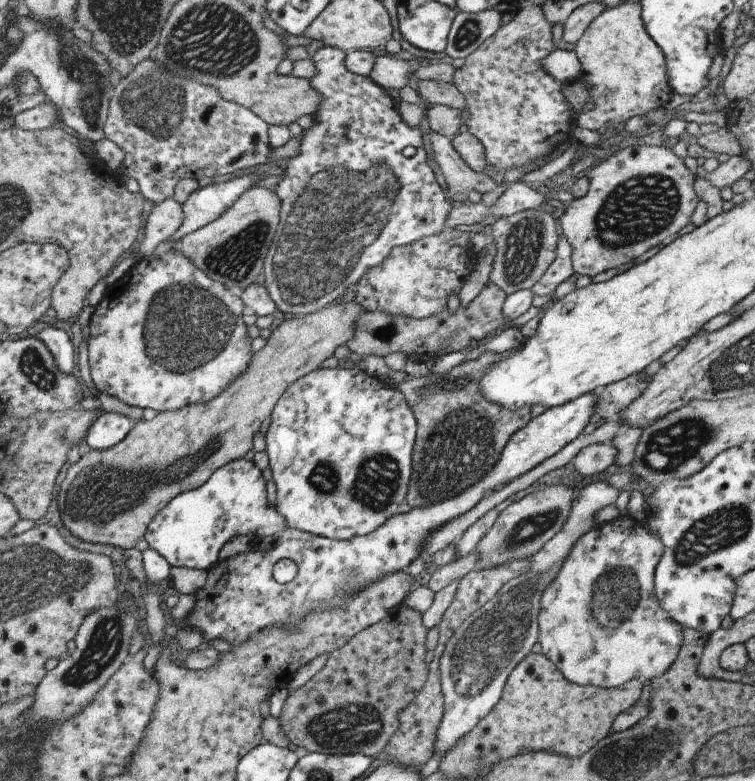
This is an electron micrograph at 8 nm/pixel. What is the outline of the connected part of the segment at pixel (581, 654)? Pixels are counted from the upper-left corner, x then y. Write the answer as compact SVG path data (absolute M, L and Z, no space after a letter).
M634 513L622 515L585 531L563 557L558 573L542 590L538 612L541 652L572 683L616 687L631 679L649 680L667 672L682 643L682 627L660 608L654 593L654 570L663 554L659 537L652 535Z

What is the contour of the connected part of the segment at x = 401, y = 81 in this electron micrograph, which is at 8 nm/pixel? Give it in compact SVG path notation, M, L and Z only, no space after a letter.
M402 53L378 56L373 63L368 77L383 89L397 90L405 85L413 85L410 72L405 66L405 56Z

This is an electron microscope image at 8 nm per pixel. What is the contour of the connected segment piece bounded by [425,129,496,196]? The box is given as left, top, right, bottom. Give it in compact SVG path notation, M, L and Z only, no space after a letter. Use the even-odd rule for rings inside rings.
M426 129L426 139L430 140L433 158L441 170L447 190L451 194L467 193L475 190L479 194L493 190L495 181L483 172L472 171L461 159L450 143L450 139Z

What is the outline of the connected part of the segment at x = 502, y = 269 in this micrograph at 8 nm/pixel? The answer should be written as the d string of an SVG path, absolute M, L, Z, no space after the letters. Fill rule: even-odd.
M527 209L491 222L495 256L488 274L488 282L498 286L506 295L521 289L530 289L555 258L557 228L550 213L541 209Z

